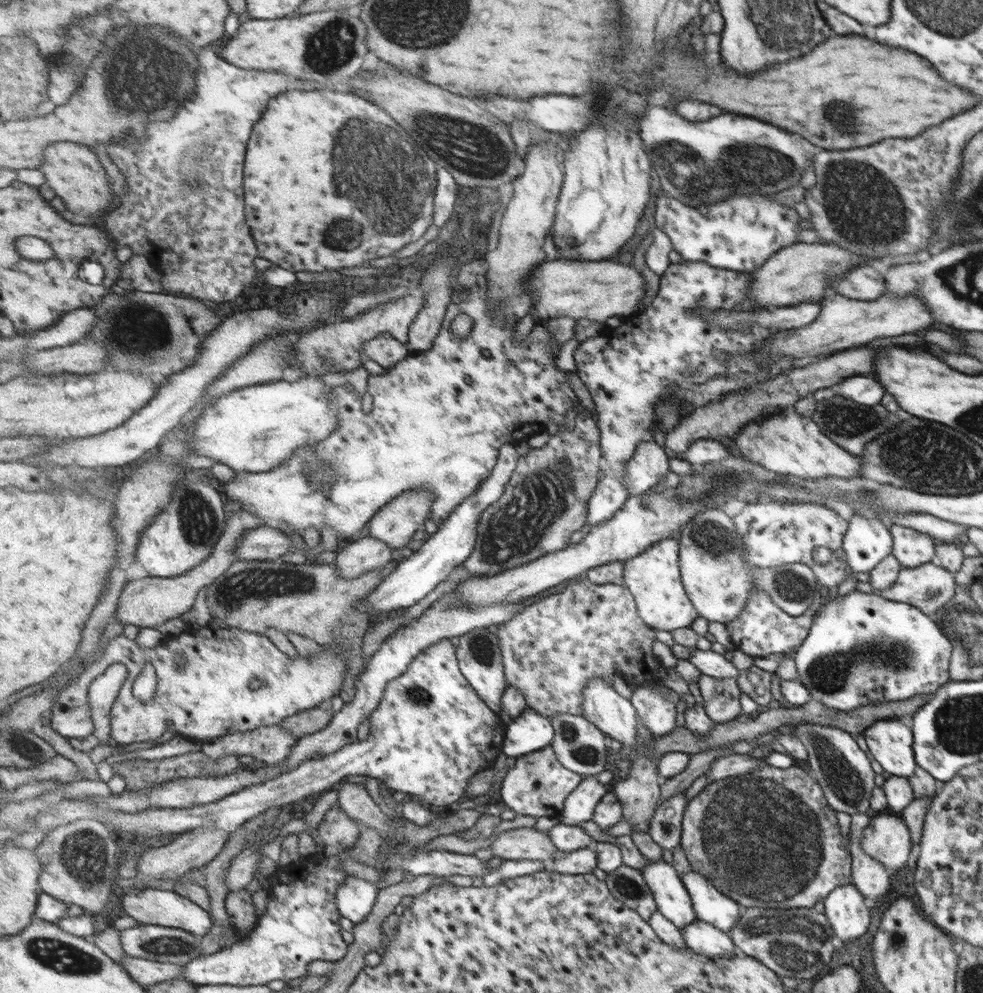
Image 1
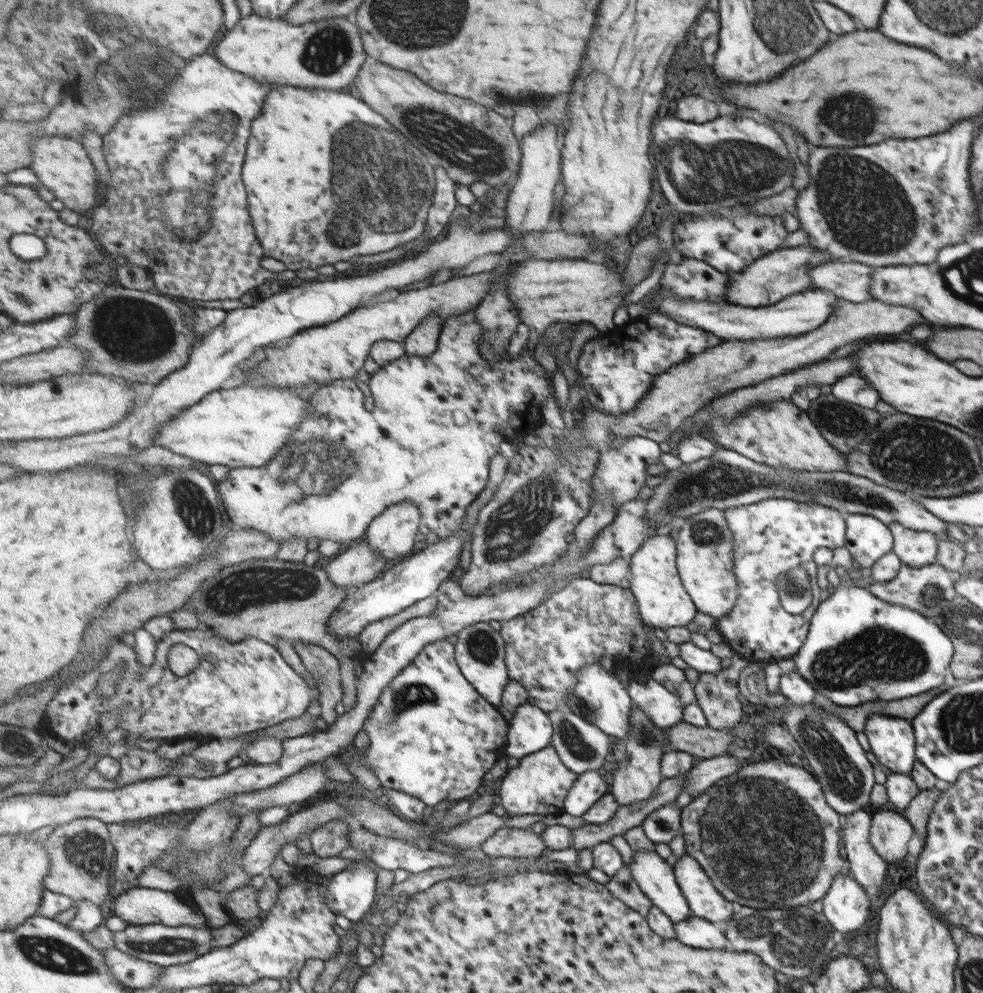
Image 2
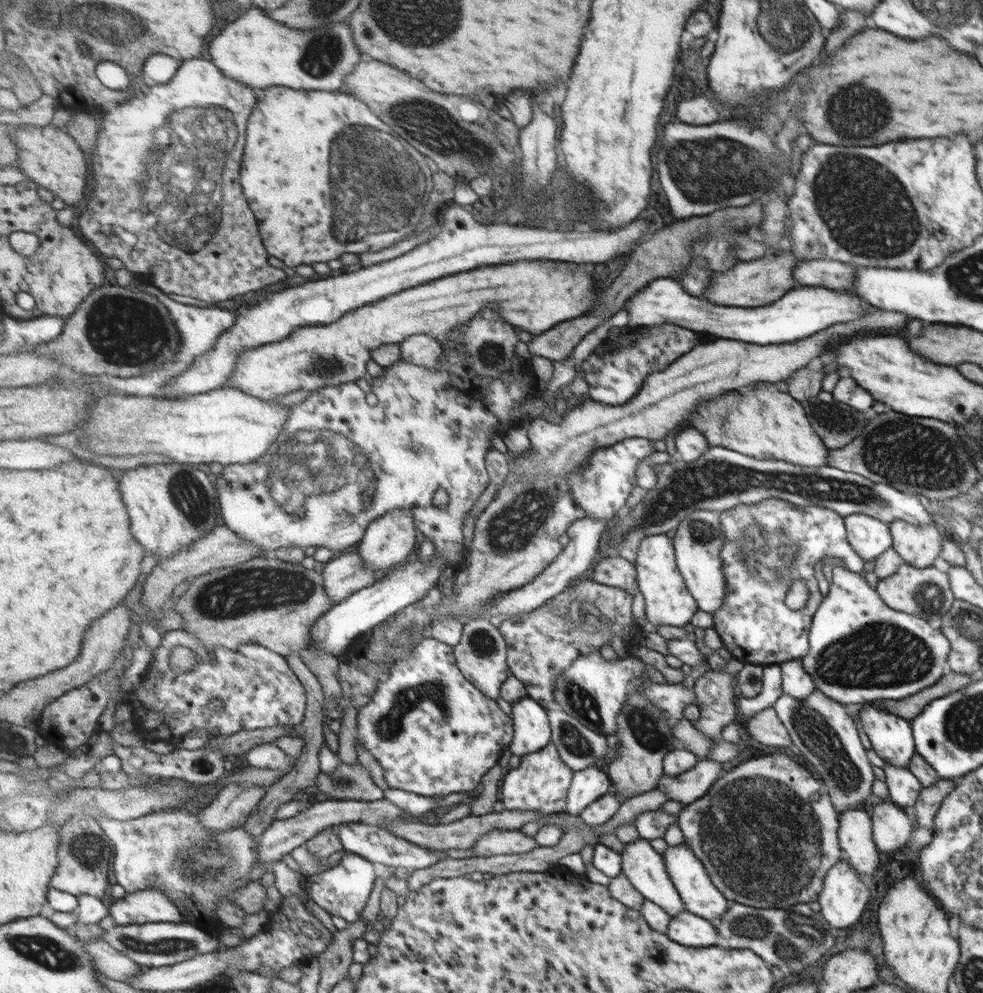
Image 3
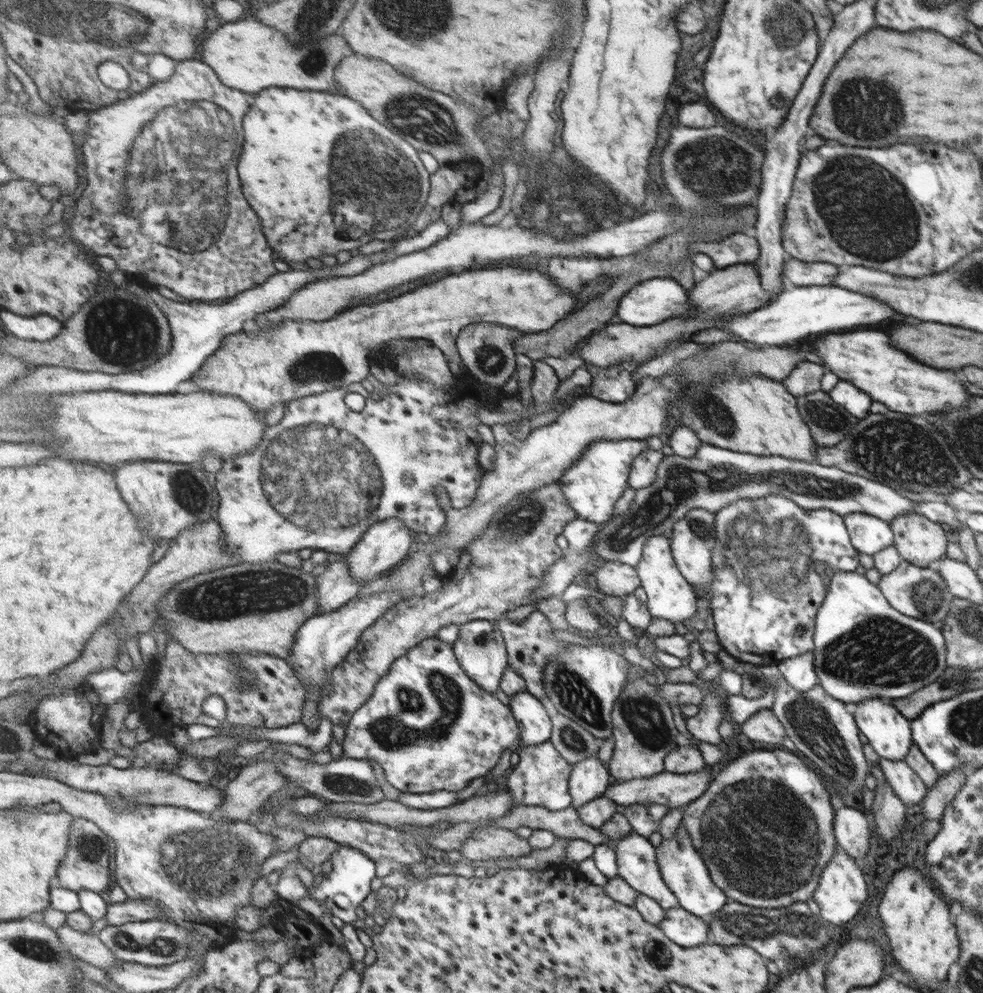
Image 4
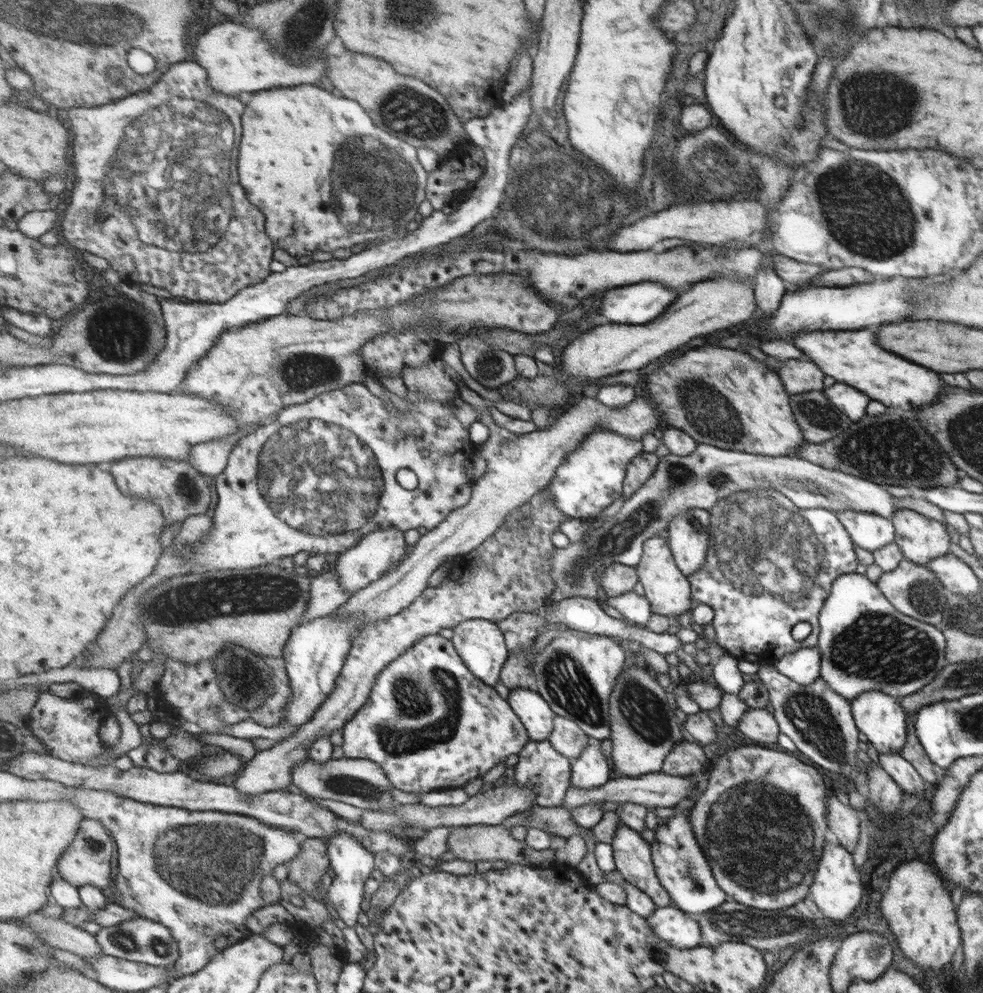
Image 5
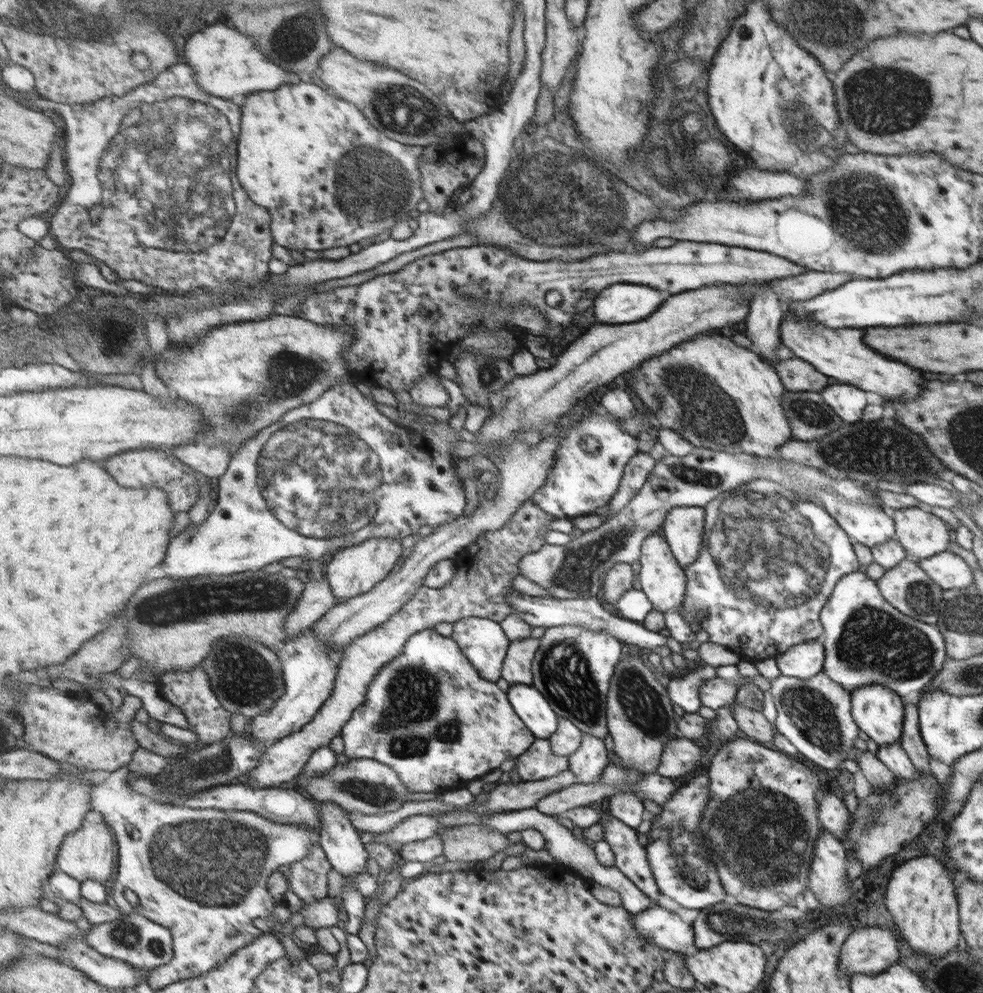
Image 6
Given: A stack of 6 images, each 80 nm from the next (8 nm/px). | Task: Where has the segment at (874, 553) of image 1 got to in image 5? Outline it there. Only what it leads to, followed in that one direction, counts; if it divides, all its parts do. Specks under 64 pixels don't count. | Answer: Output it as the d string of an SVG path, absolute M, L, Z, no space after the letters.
M854 509L835 511L855 546L873 552L894 540L890 519Z

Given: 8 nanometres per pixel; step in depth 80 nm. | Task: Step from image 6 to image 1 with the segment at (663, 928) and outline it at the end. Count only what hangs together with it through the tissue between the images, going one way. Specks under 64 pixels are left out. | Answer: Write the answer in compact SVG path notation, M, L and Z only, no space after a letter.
M695 919L680 930L682 939L693 952L715 958L731 958L738 951L728 933Z

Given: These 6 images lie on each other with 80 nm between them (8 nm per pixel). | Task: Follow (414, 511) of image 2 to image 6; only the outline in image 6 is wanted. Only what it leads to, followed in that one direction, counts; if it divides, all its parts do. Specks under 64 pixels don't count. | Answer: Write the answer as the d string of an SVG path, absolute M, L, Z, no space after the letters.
M388 536L387 538L370 538L361 544L342 549L327 558L326 578L338 602L347 602L360 594L374 590L395 568L401 554L403 554L402 539Z

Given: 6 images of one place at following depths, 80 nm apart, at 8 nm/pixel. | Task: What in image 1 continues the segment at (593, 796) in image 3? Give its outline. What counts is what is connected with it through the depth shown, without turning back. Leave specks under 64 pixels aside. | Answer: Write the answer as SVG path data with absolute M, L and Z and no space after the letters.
M585 775L577 783L575 790L567 797L561 823L578 825L591 820L595 804L606 793L606 786L595 779L595 775Z

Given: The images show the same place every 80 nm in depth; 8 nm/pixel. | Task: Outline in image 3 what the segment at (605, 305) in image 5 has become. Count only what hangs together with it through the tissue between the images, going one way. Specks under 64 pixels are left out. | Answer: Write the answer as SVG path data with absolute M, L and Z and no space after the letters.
M671 278L649 281L626 299L624 306L627 313L626 326L630 328L673 324L699 333L709 333L717 339L746 341L748 344L757 345L795 343L816 332L825 331L834 324L857 320L872 308L860 297L818 286L797 286L785 292L781 299L757 308L719 306L703 298L691 296Z

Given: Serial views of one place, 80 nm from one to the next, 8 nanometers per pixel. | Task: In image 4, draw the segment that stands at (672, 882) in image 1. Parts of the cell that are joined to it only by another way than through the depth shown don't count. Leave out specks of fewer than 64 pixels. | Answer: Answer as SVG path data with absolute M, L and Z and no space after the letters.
M635 833L614 843L617 876L639 894L651 898L664 911L678 907L675 896L665 887L657 869L655 850L646 838Z

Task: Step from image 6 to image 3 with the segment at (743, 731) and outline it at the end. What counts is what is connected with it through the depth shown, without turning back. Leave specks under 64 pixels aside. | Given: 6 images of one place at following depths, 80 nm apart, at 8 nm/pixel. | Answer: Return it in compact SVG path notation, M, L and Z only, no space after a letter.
M771 706L756 712L748 721L741 725L746 729L750 738L765 744L765 746L791 746L788 732L781 721L776 717Z

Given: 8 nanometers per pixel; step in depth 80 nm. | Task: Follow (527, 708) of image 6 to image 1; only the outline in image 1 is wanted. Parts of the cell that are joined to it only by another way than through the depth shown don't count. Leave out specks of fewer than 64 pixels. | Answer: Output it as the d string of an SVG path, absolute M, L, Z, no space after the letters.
M531 708L512 720L506 732L502 752L515 758L551 746L556 735L553 720Z

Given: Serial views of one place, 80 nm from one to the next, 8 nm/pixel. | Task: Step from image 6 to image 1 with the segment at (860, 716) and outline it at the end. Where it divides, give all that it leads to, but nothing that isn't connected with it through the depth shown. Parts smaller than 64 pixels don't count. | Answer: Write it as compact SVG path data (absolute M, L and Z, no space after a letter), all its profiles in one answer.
M887 718L872 722L861 734L873 760L880 764L884 772L907 779L917 770L917 762L913 762L914 752L911 752L911 731L897 718Z

